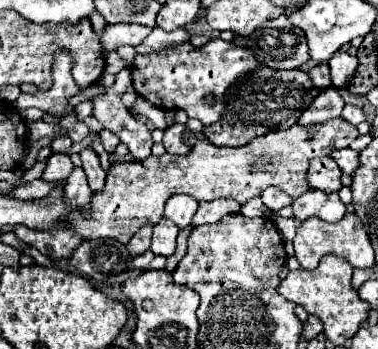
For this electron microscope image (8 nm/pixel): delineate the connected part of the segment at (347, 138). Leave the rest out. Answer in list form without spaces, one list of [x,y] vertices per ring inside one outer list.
[[[333,118],[325,124],[295,124],[287,130],[275,130],[239,148],[215,146],[209,140],[197,140],[185,156],[163,154],[135,162],[115,162],[107,172],[105,190],[95,192],[85,210],[73,212],[73,228],[87,240],[103,236],[129,244],[141,226],[157,226],[163,218],[167,198],[175,194],[191,194],[197,202],[231,196],[243,204],[253,196],[261,196],[265,188],[275,186],[291,198],[299,198],[307,190],[309,162],[315,156],[329,156],[333,150],[347,148],[357,136],[359,132],[353,124],[343,118]]]

